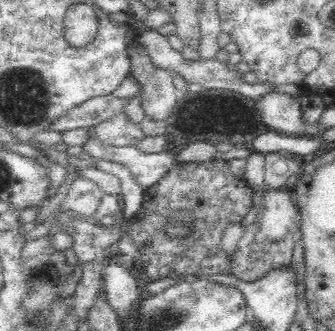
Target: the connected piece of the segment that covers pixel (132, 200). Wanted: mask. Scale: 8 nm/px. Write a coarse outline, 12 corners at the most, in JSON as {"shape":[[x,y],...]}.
{"shape":[[97,158],[94,169],[115,175],[124,201],[121,216],[132,219],[141,208],[144,189],[121,163]]}

